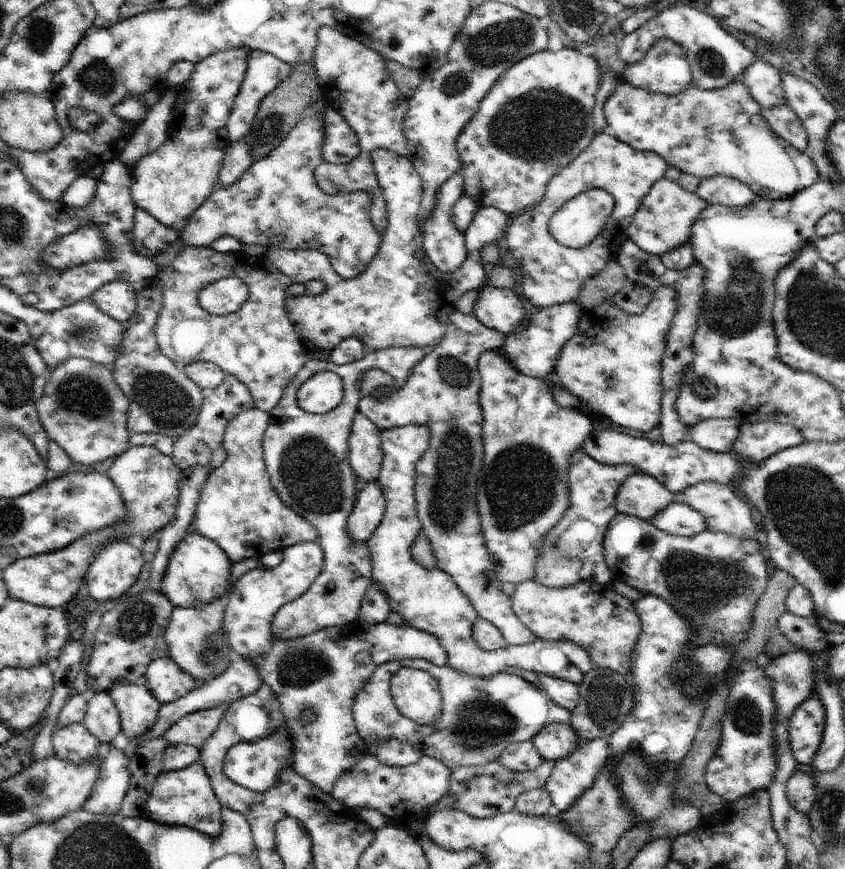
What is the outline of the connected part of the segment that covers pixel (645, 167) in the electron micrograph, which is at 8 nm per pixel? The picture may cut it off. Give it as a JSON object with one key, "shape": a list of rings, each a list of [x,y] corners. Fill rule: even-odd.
{"shape":[[[598,133],[592,143],[567,168],[547,185],[540,203],[512,217],[507,227],[506,244],[514,262],[522,268],[519,295],[538,310],[556,304],[577,302],[582,284],[602,272],[610,260],[617,259],[619,249],[629,240],[627,230],[638,206],[646,198],[656,180],[664,178],[668,162],[656,152],[636,150],[611,135]],[[592,188],[604,189],[614,198],[614,212],[598,236],[584,248],[560,245],[548,232],[550,218],[568,200]]]}

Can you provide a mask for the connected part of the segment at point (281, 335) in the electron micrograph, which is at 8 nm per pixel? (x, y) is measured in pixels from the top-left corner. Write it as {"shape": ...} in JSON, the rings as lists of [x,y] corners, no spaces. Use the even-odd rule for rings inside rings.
{"shape":[[[211,247],[182,248],[170,266],[159,270],[157,277],[162,285],[162,311],[153,332],[162,354],[180,371],[192,362],[216,364],[250,390],[256,408],[266,414],[272,412],[288,384],[311,359],[287,318],[286,290],[293,281],[265,255],[249,256],[243,250],[223,254]],[[229,277],[240,278],[248,286],[246,302],[233,314],[209,314],[198,304],[200,290]]]}

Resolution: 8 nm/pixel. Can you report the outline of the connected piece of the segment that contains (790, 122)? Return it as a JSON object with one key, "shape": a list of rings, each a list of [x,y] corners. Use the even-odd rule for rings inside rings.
{"shape":[[[782,104],[774,108],[761,108],[760,114],[778,137],[790,142],[800,152],[808,151],[806,128],[790,106]]]}

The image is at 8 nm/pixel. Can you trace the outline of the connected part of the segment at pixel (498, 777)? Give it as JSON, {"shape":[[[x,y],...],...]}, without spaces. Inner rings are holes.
{"shape":[[[498,760],[480,766],[462,766],[454,771],[450,778],[448,794],[456,796],[456,804],[452,809],[466,812],[468,816],[480,819],[511,812],[515,809],[517,799],[524,792],[545,788],[554,766],[552,761],[545,761],[537,770],[520,773],[504,768]]]}

